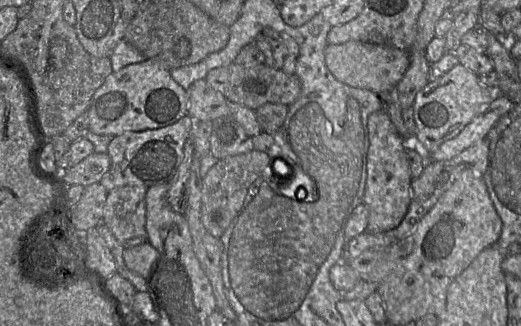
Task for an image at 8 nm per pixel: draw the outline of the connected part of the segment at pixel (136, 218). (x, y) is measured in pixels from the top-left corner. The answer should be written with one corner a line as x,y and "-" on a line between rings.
125,185
107,194
102,222
126,249
148,241
146,231
147,187

